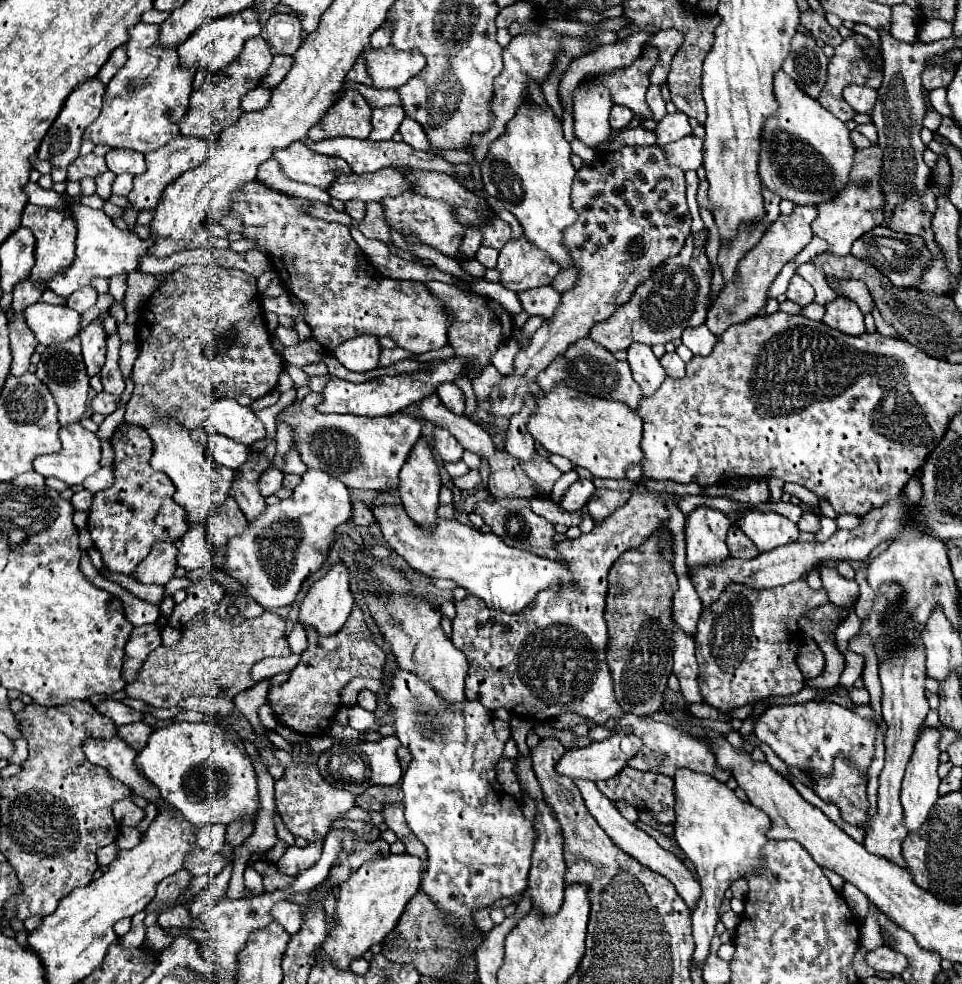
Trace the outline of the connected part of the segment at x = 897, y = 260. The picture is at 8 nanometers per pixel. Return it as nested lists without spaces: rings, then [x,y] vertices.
[[[882,225],[874,227],[872,231],[864,233],[860,239],[856,239],[850,253],[858,259],[864,259],[866,263],[872,263],[872,267],[882,271],[896,287],[906,287],[906,289],[914,287],[914,283],[920,279],[924,269],[930,267],[930,261],[932,261],[932,255],[926,249],[926,243],[922,237],[896,233]]]

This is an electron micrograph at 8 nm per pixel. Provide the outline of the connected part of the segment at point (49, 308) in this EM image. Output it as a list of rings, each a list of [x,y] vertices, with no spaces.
[[[38,301],[26,307],[24,321],[42,345],[68,341],[80,331],[80,313],[66,305],[48,305]]]

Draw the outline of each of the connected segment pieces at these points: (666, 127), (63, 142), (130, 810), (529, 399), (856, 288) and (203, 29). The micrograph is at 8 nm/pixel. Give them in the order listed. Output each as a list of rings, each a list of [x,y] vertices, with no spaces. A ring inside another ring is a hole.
[[[674,113],[674,115],[666,115],[656,129],[656,137],[658,137],[658,145],[666,145],[672,141],[678,141],[686,135],[692,133],[692,127],[688,123],[688,117],[684,113]]]
[[[88,79],[86,83],[80,83],[70,97],[66,99],[60,115],[56,117],[56,121],[52,123],[48,135],[42,139],[42,145],[38,149],[38,159],[46,159],[52,163],[52,179],[54,181],[66,181],[66,169],[68,165],[78,157],[80,151],[80,143],[82,143],[82,133],[84,129],[100,115],[102,109],[102,95],[104,95],[104,85],[96,79]]]
[[[124,799],[114,805],[114,819],[124,827],[138,827],[138,823],[144,819],[144,811],[138,809],[132,799]]]
[[[526,395],[522,411],[516,417],[510,419],[510,427],[508,427],[508,433],[506,433],[506,445],[504,447],[516,459],[532,459],[532,455],[538,453],[534,437],[526,429],[526,419],[530,417],[532,407],[536,407],[534,395]]]
[[[838,279],[838,289],[844,297],[850,297],[854,303],[858,303],[862,313],[870,313],[872,311],[872,297],[868,293],[868,287],[864,285],[864,281],[856,281],[856,279]]]
[[[254,7],[236,15],[224,15],[224,19],[208,19],[180,45],[180,61],[184,67],[202,67],[208,73],[220,71],[240,55],[244,41],[256,35],[260,35],[260,17]]]

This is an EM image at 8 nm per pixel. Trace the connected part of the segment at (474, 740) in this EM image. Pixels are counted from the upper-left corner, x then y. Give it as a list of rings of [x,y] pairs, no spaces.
[[[400,667],[394,669],[386,705],[390,711],[394,711],[394,735],[412,753],[412,761],[402,777],[402,791],[406,823],[426,845],[428,855],[428,869],[420,889],[432,899],[448,925],[452,925],[462,937],[470,937],[476,931],[474,913],[478,909],[486,909],[502,897],[520,895],[528,885],[530,857],[536,837],[534,821],[524,819],[522,807],[512,795],[500,789],[494,771],[494,765],[500,761],[504,745],[510,739],[510,727],[506,721],[494,717],[494,713],[482,703],[448,703],[440,699],[440,695],[436,695],[436,691],[432,691],[424,679]]]

